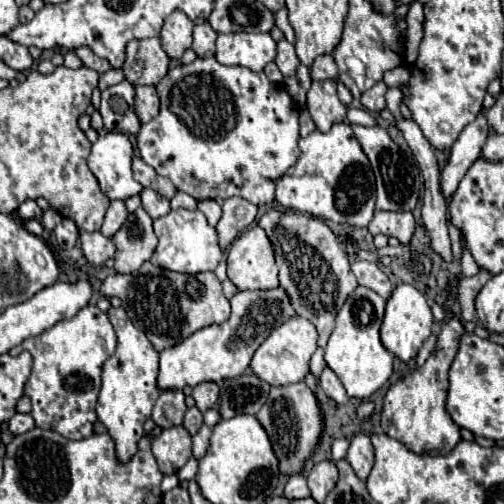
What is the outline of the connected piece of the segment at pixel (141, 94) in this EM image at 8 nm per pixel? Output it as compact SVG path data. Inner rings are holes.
M138 86L136 88L136 114L140 122L150 122L158 114L158 94L154 86Z

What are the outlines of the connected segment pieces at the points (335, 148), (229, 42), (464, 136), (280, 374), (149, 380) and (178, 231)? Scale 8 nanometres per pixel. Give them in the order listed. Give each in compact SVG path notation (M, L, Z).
M334 124L334 128L326 134L314 130L310 136L300 138L298 146L302 152L298 162L276 182L276 202L284 208L306 212L316 218L326 218L338 224L346 224L350 228L366 228L374 214L376 184L370 162L366 160L366 154L362 152L352 128L348 124Z
M218 34L216 60L226 66L244 66L260 72L276 56L276 42L270 34Z
M478 114L478 118L460 132L458 140L450 148L450 158L440 172L440 188L444 198L450 198L456 192L458 182L466 174L466 170L474 164L474 160L480 158L482 150L480 146L486 142L486 138L488 138L486 118Z
M292 316L282 326L272 330L272 334L258 346L256 354L252 356L250 368L254 370L254 374L260 380L266 380L270 386L300 382L310 372L310 356L318 348L316 340L318 340L318 332L316 332L314 324L310 324L310 320L306 320L302 316Z
M110 308L108 318L116 330L118 346L116 352L104 362L102 368L102 390L96 404L98 420L108 428L110 436L114 436L116 452L122 462L130 460L136 452L136 442L144 434L144 422L150 418L156 398L160 396L156 388L156 376L158 376L158 350L150 344L146 334L138 330L130 318L126 316L124 308Z
M172 210L168 216L154 220L154 232L160 242L152 260L156 258L156 264L160 268L184 274L198 274L214 270L222 260L216 230L208 226L206 216L200 210Z

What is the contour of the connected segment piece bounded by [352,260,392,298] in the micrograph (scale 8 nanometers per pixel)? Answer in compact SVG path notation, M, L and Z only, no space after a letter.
M356 260L352 264L352 272L358 278L360 286L366 286L370 290L374 290L376 294L380 294L382 298L388 298L392 292L392 284L386 278L386 274L374 264L374 262L364 262L364 260Z

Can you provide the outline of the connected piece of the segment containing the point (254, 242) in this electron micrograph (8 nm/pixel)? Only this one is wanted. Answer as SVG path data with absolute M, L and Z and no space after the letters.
M256 224L228 250L228 278L238 290L278 288L278 266L266 232Z

